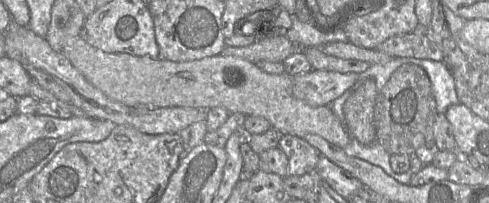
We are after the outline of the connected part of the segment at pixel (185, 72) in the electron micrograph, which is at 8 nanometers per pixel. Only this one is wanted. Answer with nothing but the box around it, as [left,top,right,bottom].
[62,35,350,148]

